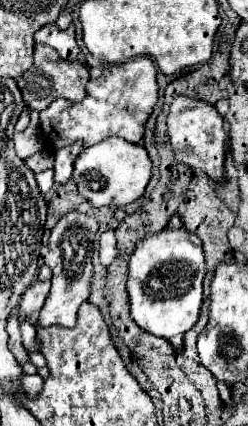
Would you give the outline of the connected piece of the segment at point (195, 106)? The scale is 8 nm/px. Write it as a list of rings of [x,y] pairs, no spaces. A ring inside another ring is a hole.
[[[178,95],[170,105],[170,115],[166,119],[168,137],[172,143],[172,151],[180,163],[186,163],[192,169],[202,169],[212,181],[220,183],[224,179],[224,143],[226,133],[222,129],[222,117],[214,109],[214,105],[202,99],[190,99],[186,95]]]

